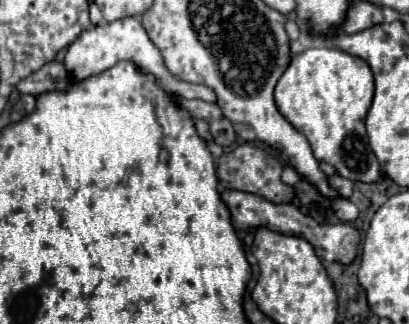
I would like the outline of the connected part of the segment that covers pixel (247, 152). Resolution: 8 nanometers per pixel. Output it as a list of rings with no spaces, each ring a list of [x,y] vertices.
[[[243,143],[219,159],[219,167],[217,167],[219,191],[223,193],[229,189],[235,189],[235,191],[247,191],[247,193],[259,195],[271,203],[293,203],[295,187],[285,185],[281,181],[281,171],[283,171],[283,165],[275,157],[271,157],[265,149]]]

